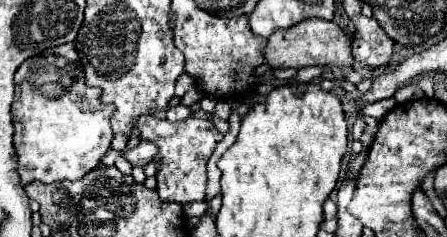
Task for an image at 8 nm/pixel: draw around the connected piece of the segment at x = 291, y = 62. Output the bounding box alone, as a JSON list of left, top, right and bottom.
[264,18,354,68]

